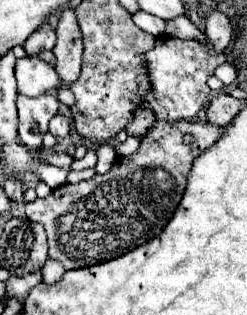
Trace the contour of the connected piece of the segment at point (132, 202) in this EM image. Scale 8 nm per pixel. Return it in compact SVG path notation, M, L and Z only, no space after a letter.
M155 122L139 150L119 158L107 174L93 176L79 184L63 184L47 198L25 204L25 214L29 220L45 226L49 256L59 260L65 270L123 256L155 238L165 228L185 192L193 160L213 146L221 134L223 128L209 122Z

